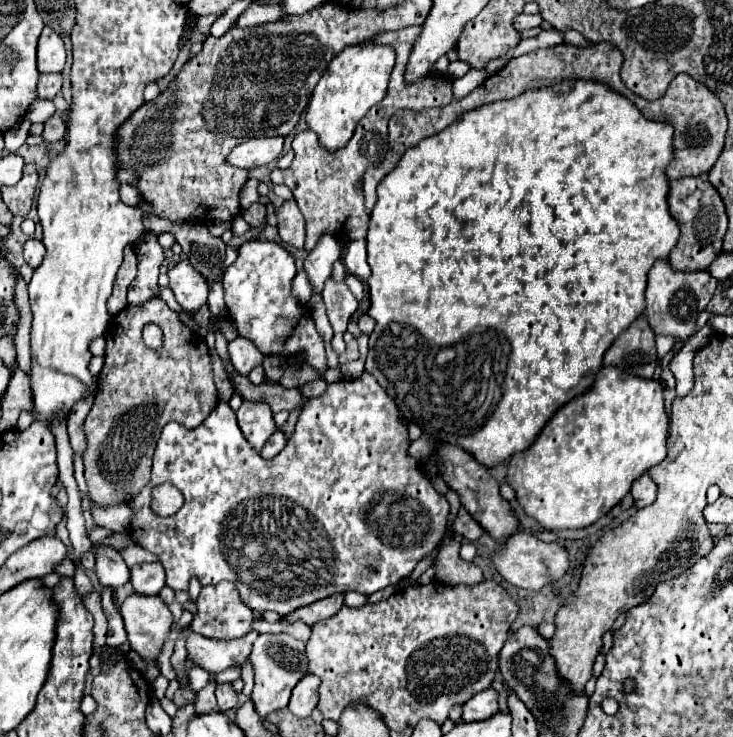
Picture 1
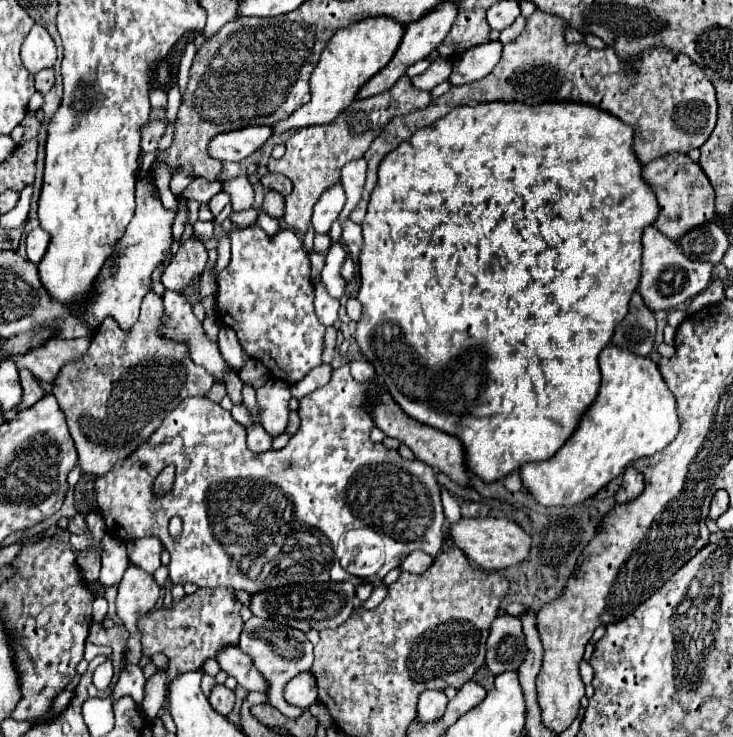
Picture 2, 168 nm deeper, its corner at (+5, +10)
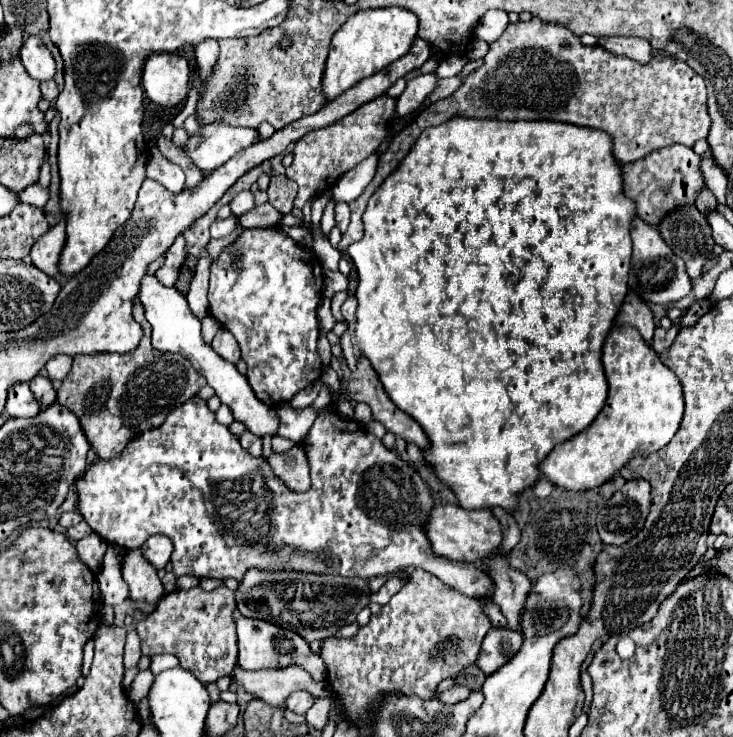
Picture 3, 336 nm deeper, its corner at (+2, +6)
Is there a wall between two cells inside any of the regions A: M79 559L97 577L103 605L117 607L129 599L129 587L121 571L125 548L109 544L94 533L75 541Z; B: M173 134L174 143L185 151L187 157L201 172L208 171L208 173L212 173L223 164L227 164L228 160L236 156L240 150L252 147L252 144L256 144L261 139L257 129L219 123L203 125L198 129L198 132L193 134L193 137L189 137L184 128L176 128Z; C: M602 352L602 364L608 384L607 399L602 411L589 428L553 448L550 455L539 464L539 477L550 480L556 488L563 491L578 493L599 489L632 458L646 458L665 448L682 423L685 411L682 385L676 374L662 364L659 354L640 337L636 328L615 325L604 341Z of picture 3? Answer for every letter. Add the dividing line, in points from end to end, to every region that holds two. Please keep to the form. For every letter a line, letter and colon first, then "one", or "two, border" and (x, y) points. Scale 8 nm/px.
A: two, border (108, 543), (102, 560), (97, 577)
B: one
C: one

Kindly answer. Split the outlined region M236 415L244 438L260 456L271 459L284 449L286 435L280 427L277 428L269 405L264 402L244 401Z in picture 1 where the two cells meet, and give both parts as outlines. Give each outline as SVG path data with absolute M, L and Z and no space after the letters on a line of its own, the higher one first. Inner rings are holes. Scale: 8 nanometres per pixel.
M244 401L236 415L244 438L256 453L260 453L277 429L272 409L264 402Z
M280 427L275 429L274 434L271 434L268 441L264 443L260 456L266 459L274 458L274 456L277 456L278 453L284 449L286 442L287 438L286 435L284 435L284 431L281 430Z

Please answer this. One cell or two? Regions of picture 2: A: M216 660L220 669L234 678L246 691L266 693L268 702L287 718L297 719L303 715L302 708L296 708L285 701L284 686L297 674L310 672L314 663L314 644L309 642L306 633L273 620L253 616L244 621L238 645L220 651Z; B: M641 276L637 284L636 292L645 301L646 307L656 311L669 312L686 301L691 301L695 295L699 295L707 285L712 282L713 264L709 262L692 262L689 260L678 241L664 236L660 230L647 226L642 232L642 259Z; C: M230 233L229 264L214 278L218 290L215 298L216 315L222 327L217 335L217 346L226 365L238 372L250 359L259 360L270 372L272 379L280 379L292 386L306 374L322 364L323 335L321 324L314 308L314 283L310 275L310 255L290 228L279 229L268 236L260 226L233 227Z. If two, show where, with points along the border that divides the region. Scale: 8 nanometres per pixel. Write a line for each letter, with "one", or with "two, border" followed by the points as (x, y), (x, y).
A: two, border (238, 645), (268, 682), (266, 693)
B: one
C: two, border (222, 325), (228, 325), (234, 331), (242, 349), (250, 358)

